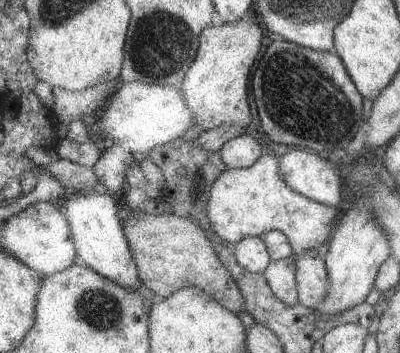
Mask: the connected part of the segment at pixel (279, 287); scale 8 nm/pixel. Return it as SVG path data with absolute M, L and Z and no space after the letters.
M297 255L278 261L272 260L264 272L272 291L285 304L291 306L300 302L297 278L298 260Z

